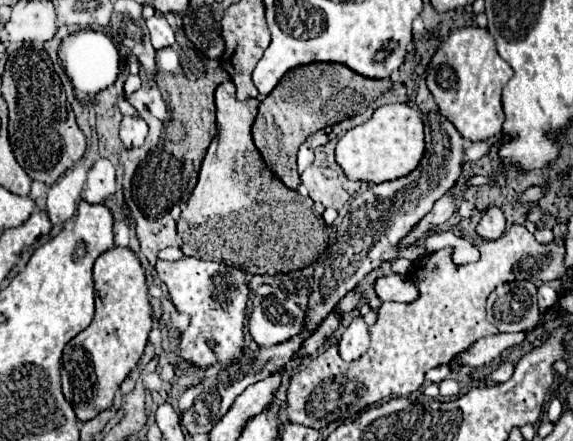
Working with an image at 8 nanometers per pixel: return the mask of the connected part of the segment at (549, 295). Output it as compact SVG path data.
M541 284L541 286L537 288L537 298L539 298L539 310L541 310L541 312L547 312L547 310L555 304L557 292L555 292L551 286Z

